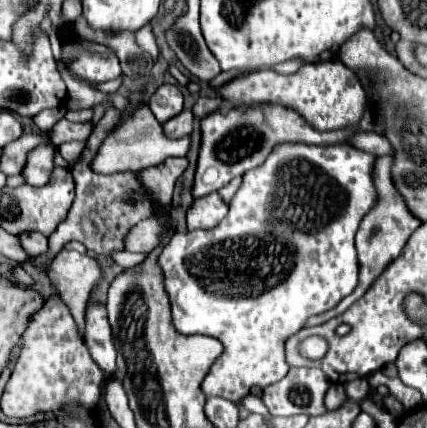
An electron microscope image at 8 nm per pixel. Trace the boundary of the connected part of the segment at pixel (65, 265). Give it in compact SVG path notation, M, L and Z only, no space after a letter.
M61 250L49 264L49 278L57 286L61 300L69 306L77 330L83 338L85 334L85 310L89 298L103 278L101 266L95 258L79 254L73 250Z

